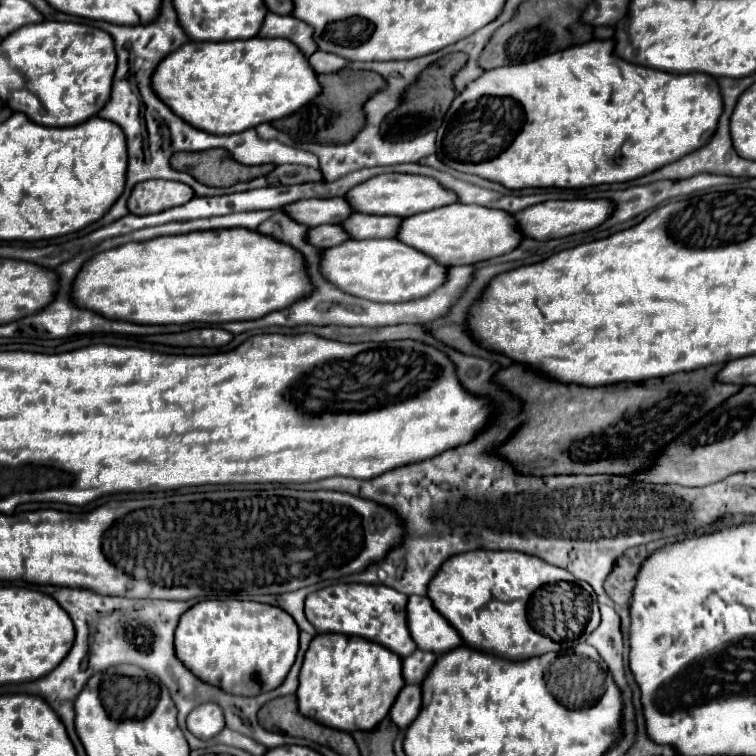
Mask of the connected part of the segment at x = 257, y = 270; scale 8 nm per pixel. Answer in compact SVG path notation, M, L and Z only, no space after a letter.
M248 228L200 230L178 236L160 236L148 242L132 242L86 262L76 276L72 298L78 306L96 310L106 318L124 318L144 324L190 324L190 322L234 322L256 320L292 302L310 296L314 290L300 250L272 236Z

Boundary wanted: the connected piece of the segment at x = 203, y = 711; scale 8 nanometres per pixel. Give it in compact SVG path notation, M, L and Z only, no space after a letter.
M216 702L196 706L188 716L188 730L200 740L212 740L226 728L224 710Z

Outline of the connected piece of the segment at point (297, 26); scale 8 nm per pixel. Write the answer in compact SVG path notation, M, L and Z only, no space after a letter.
M268 14L264 20L264 26L258 36L264 38L288 38L294 42L306 56L314 54L318 48L312 40L312 26L306 22L300 22L294 16L278 16L278 14Z

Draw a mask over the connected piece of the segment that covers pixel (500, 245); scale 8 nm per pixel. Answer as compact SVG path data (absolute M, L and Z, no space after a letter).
M456 202L452 206L442 206L406 218L396 238L408 246L414 246L416 250L420 248L420 252L436 258L444 266L458 266L458 264L476 264L482 260L508 254L520 246L524 234L516 230L516 220L512 212Z

